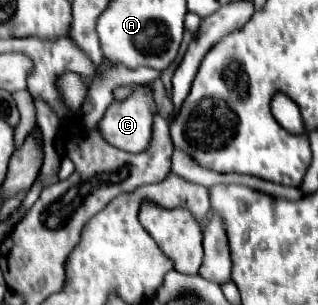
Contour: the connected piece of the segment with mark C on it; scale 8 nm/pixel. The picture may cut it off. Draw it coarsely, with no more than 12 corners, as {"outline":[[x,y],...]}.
{"outline":[[143,88],[99,122],[107,142],[143,152],[157,106]]}

